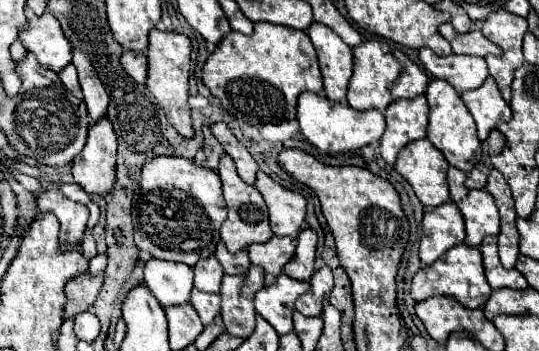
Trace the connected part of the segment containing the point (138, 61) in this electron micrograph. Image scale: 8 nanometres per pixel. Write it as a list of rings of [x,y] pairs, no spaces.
[[[124,51],[122,57],[120,57],[120,65],[122,69],[138,83],[144,83],[146,81],[146,55],[140,53],[140,51]]]

